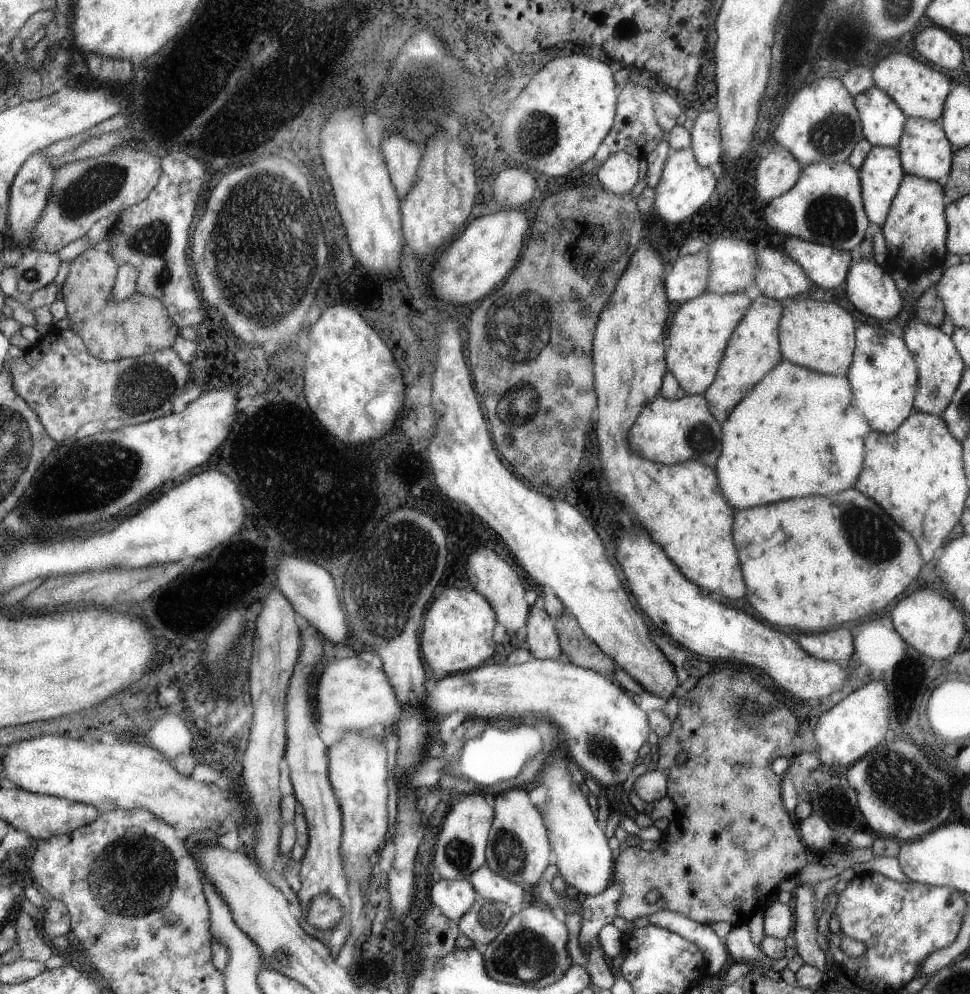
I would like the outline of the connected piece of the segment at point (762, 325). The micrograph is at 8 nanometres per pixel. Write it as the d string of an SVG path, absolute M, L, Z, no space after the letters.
M755 293L747 315L740 320L732 332L719 366L717 378L703 394L707 398L711 412L721 425L727 422L736 404L754 390L756 384L768 372L781 363L783 354L780 354L779 323L782 322L780 314L783 314L782 304L778 300Z

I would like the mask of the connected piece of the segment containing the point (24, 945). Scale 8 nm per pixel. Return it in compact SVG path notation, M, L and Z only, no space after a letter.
M21 911L16 919L19 925L18 952L22 952L24 959L48 962L52 958L52 954L56 954L57 952L52 945L48 946L46 944L46 938L40 936L34 917Z

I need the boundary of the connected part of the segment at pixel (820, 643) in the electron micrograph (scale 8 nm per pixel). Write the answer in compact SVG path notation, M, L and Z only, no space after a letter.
M846 628L804 634L798 640L804 644L804 648L808 648L808 652L812 652L812 656L820 656L822 660L840 660L840 663L844 663L855 652L852 633Z

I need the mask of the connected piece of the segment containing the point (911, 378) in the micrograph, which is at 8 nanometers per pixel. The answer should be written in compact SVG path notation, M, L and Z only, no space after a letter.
M870 324L860 325L859 330L856 331L854 362L846 377L852 388L853 403L867 417L871 428L878 432L892 434L898 431L899 427L910 418L915 408L915 396L919 390L919 368L904 341L898 338L898 335Z

